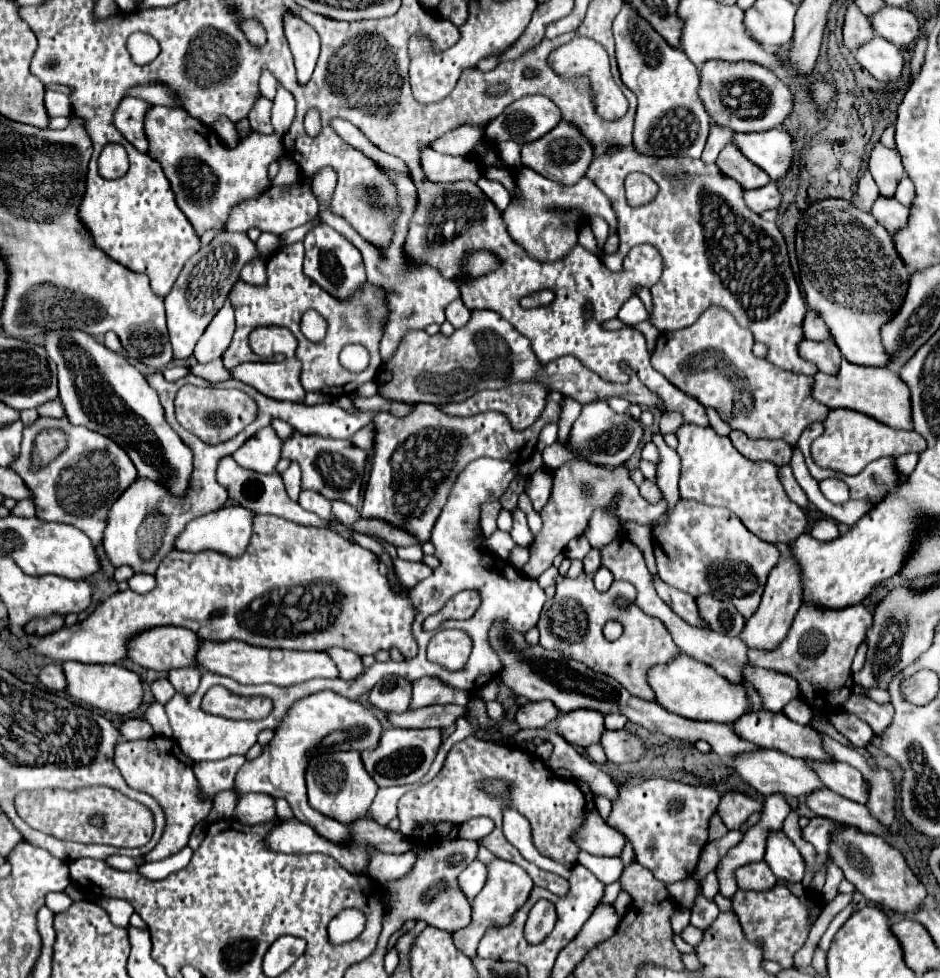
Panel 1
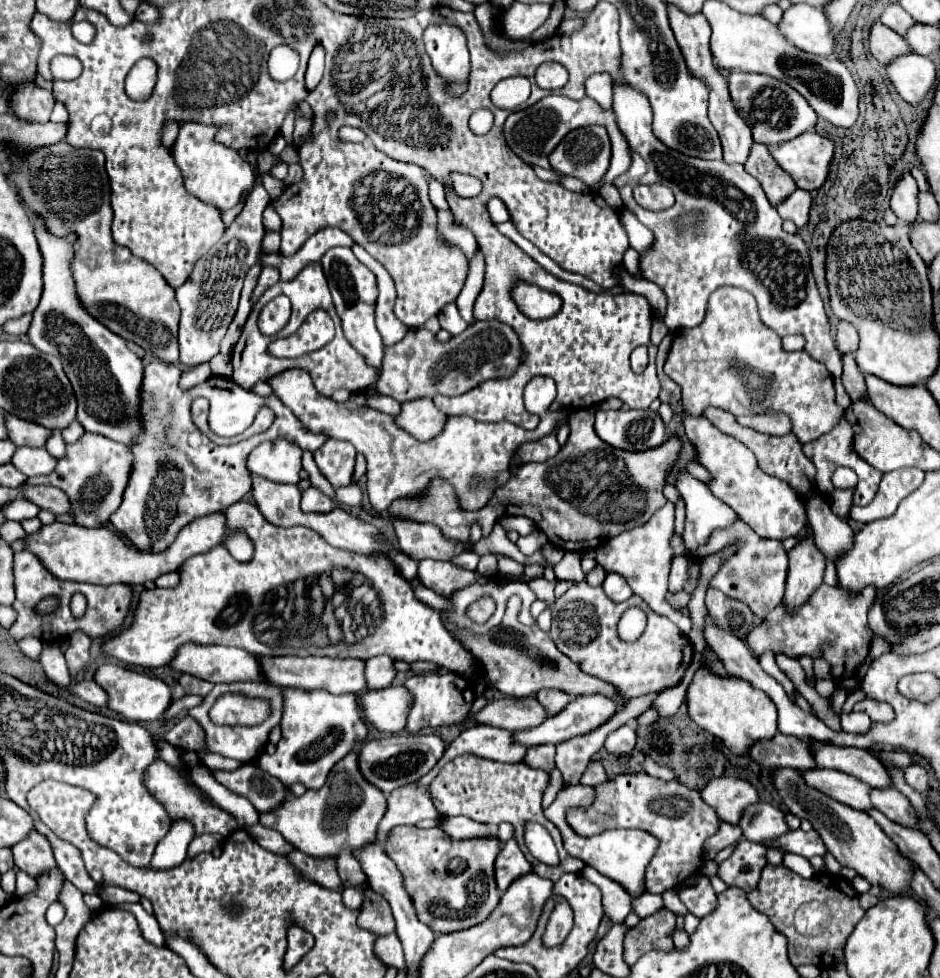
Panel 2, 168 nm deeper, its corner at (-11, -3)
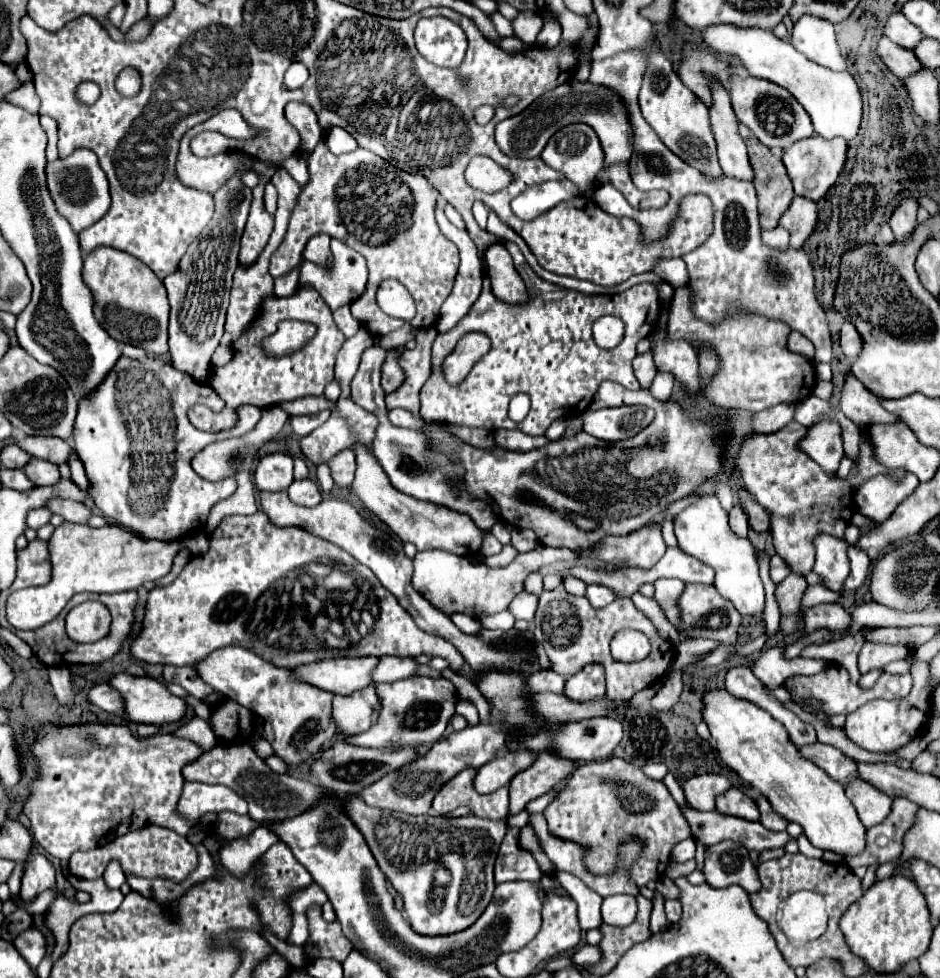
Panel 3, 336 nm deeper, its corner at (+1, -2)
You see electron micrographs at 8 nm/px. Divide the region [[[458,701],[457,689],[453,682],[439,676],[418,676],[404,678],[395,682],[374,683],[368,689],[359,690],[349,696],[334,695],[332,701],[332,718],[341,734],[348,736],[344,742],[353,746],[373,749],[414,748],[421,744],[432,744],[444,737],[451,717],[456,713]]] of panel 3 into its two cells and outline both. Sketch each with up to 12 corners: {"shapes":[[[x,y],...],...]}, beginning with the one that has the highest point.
{"shapes":[[[443,676],[378,682],[377,722],[345,743],[417,749],[458,701]],[[374,685],[334,695],[338,731],[354,736],[377,722]]]}

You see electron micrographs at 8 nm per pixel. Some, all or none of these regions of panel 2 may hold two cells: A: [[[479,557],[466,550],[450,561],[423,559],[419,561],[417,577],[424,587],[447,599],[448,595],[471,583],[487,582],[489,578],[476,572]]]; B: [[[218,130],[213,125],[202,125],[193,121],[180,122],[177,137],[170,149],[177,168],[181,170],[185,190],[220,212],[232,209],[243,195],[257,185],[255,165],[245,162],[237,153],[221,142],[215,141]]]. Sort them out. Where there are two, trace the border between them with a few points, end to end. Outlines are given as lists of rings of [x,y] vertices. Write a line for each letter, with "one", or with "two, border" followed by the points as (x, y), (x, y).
A: two, border (449, 561), (467, 570), (475, 571)
B: one

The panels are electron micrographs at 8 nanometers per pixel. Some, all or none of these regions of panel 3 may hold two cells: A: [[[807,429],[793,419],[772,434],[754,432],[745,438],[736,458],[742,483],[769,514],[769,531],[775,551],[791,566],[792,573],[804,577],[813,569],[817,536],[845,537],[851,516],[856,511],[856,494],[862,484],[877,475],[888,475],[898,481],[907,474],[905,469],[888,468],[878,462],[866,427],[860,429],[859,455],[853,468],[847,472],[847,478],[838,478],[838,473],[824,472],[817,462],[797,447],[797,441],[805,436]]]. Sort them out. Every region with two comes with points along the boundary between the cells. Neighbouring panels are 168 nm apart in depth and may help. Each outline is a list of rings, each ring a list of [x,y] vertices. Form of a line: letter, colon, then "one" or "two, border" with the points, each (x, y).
A: one

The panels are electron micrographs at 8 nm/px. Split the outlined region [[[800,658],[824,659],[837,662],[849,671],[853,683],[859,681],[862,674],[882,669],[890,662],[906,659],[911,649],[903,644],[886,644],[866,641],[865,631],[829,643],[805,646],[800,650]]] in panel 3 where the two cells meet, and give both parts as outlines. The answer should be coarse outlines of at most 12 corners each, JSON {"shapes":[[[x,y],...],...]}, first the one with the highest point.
{"shapes":[[[865,631],[805,646],[800,658],[837,662],[853,683],[862,676],[858,655]],[[865,641],[858,655],[861,674],[906,659],[903,644]]]}

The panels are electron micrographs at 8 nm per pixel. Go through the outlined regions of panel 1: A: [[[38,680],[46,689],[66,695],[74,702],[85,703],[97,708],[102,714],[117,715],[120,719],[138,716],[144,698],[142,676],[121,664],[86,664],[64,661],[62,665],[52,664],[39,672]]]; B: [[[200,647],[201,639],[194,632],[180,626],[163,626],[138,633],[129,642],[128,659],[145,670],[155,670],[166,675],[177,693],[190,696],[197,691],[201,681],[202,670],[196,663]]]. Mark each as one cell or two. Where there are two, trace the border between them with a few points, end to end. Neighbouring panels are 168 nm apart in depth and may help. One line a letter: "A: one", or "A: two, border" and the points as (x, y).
A: two, border (62, 665), (61, 668), (66, 681), (66, 694)
B: two, border (196, 667), (171, 668), (164, 674)

